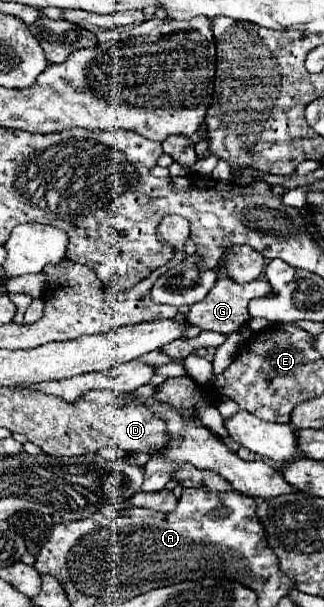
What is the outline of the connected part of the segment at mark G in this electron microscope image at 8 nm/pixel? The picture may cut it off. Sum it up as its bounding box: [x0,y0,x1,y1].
[186,276,270,334]

